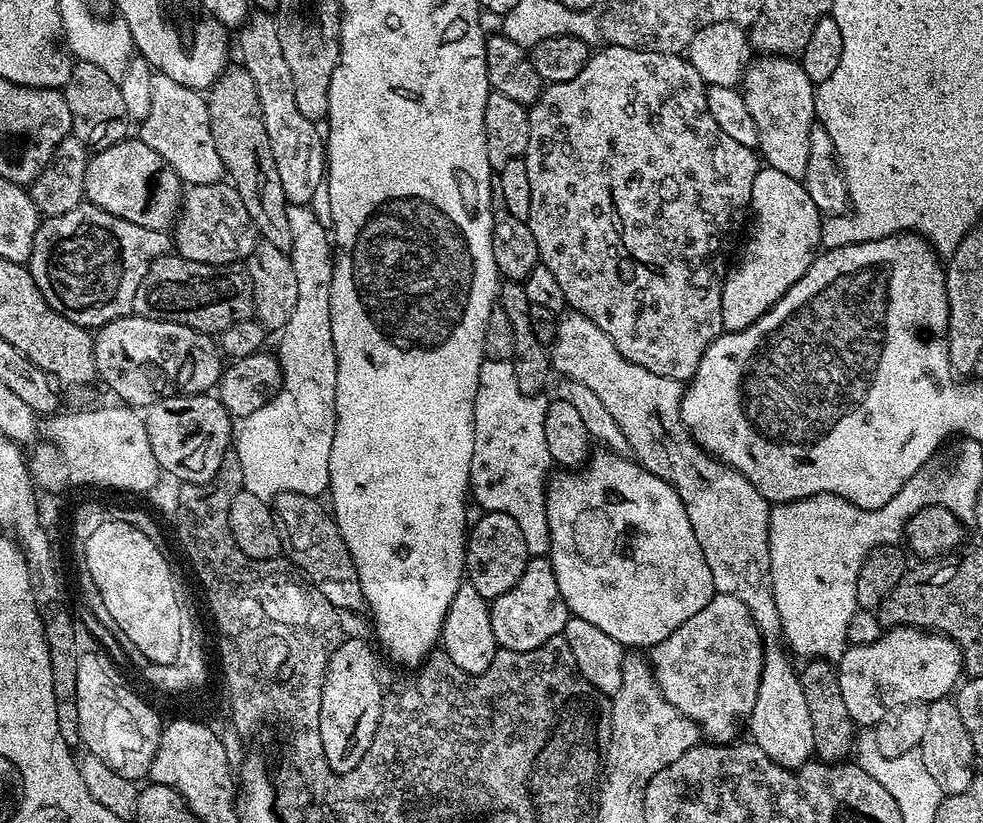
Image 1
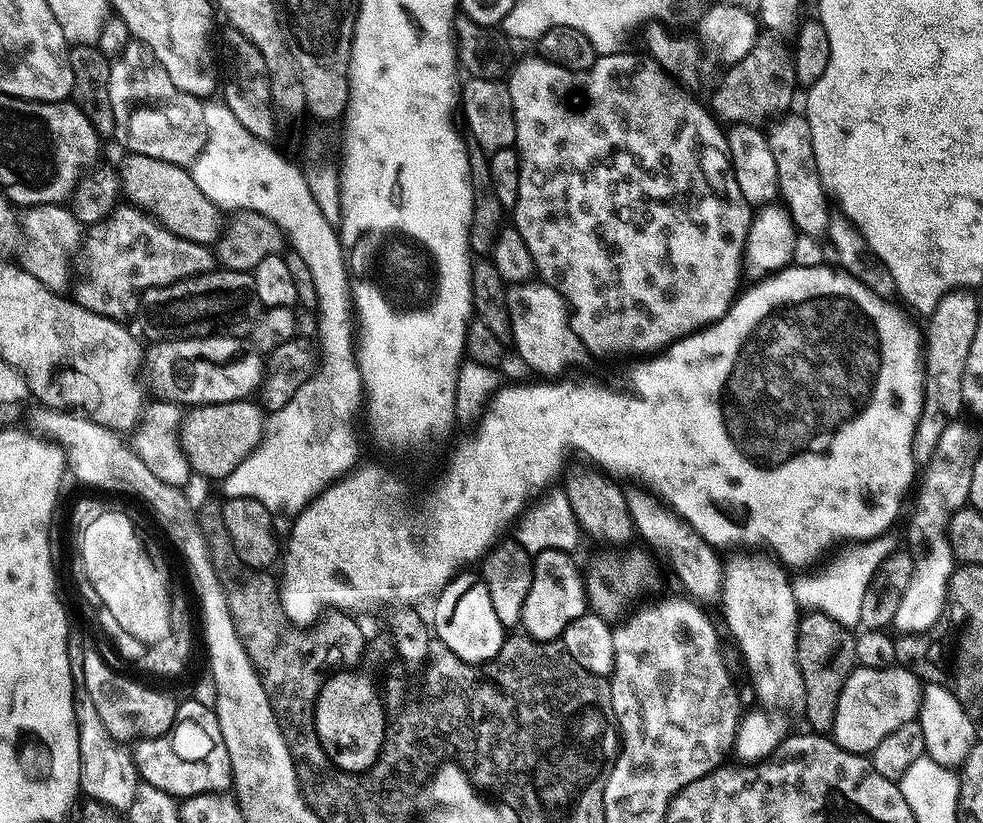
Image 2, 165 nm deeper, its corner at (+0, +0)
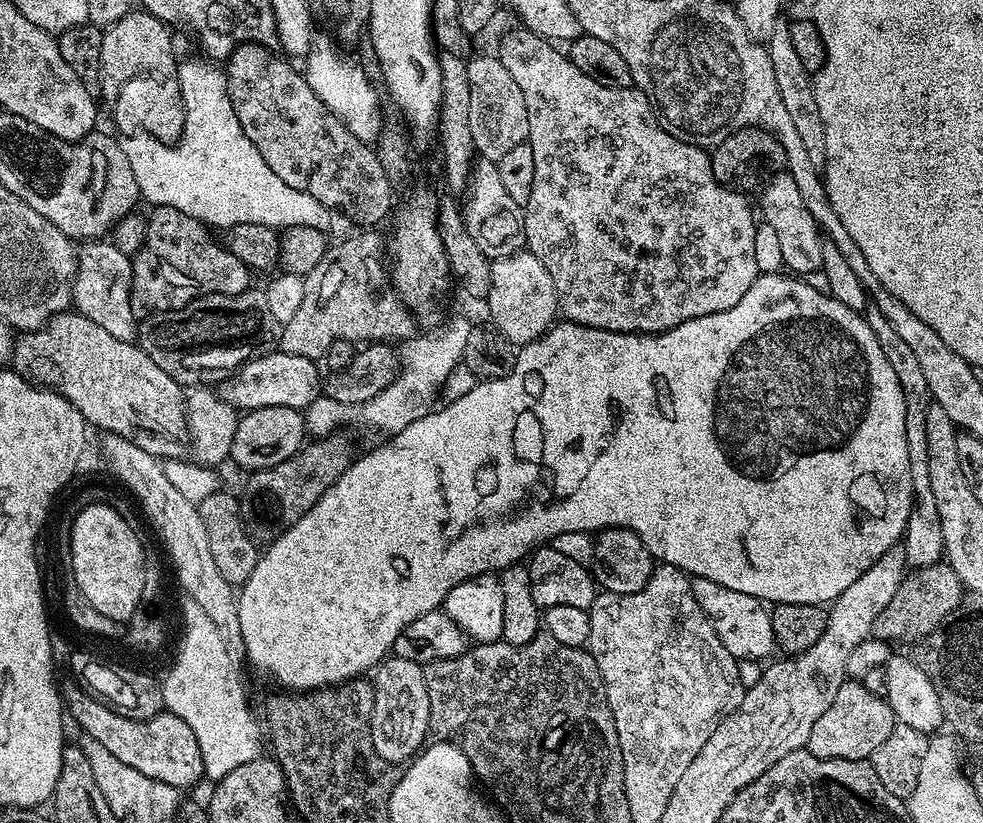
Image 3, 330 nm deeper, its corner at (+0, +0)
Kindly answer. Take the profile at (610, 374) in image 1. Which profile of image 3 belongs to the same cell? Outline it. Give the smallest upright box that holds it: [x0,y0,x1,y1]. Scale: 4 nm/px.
[486,250,558,346]

